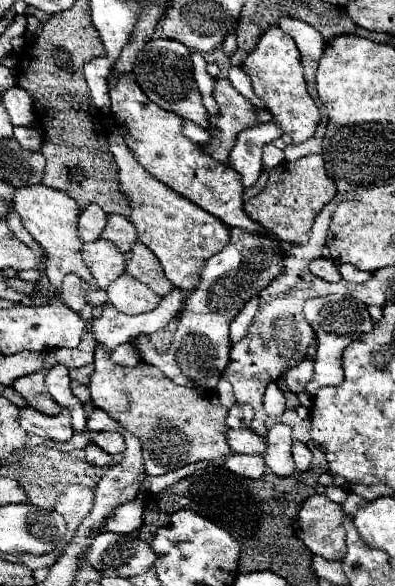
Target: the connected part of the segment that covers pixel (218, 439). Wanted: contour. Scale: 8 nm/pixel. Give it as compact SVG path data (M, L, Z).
M103 348L95 350L95 372L91 374L89 390L93 406L105 410L141 440L149 476L161 476L199 460L217 460L231 452L223 434L227 430L227 408L213 390L179 386L161 370L145 362L139 362L139 366L133 368L117 366Z

